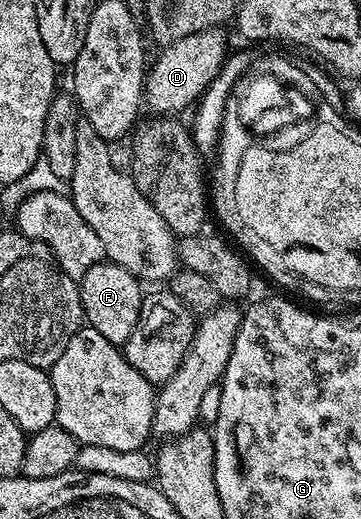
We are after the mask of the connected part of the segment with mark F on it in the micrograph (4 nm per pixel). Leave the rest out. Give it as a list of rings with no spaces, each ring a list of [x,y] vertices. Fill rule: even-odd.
[[[104,260],[93,264],[93,268],[89,268],[89,272],[85,272],[85,276],[79,282],[79,295],[86,325],[97,328],[97,332],[101,332],[105,340],[122,348],[129,336],[133,336],[133,328],[137,328],[145,297],[145,290],[142,288],[144,289],[140,279],[113,261]]]

